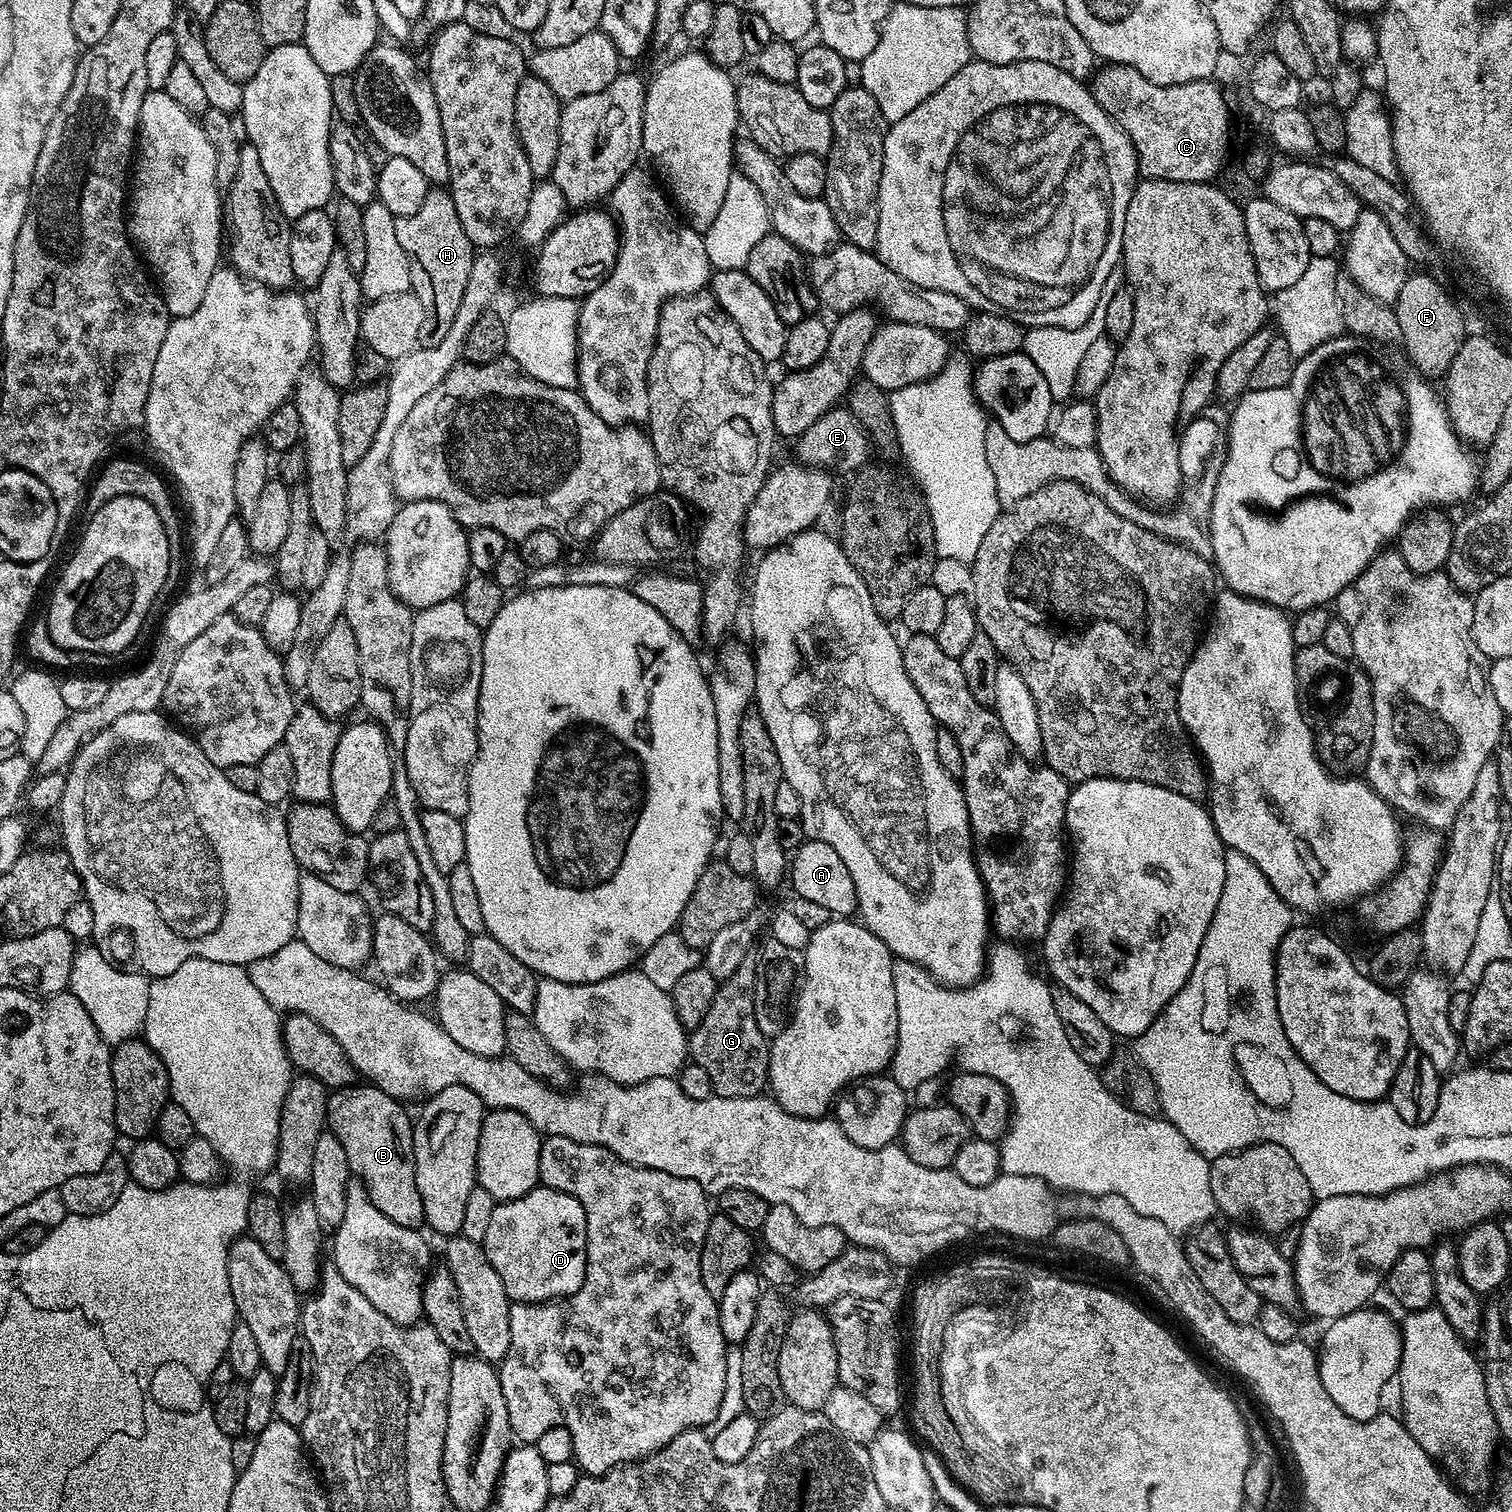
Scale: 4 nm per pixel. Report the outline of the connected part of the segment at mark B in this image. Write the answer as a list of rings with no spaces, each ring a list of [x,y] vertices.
[[[356,1082],[347,1088],[337,1088],[328,1097],[327,1127],[342,1142],[342,1150],[346,1150],[346,1158],[350,1162],[353,1177],[364,1184],[368,1200],[390,1222],[398,1222],[398,1226],[419,1229],[424,1224],[422,1197],[418,1195],[418,1182],[414,1182],[414,1142],[412,1141],[413,1117],[403,1103],[396,1097],[386,1094],[367,1082]]]

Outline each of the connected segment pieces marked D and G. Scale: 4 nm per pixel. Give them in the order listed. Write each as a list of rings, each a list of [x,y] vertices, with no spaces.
[[[537,1186],[522,1194],[522,1198],[497,1203],[482,1243],[486,1258],[490,1258],[490,1266],[494,1266],[494,1270],[498,1270],[498,1278],[502,1278],[502,1286],[509,1301],[517,1304],[543,1304],[572,1296],[582,1286],[586,1274],[586,1210],[582,1210],[582,1202],[578,1202],[578,1198],[562,1194],[562,1190]]]
[[[751,954],[739,963],[738,970],[719,981],[714,1002],[706,1010],[706,1018],[691,1029],[688,1038],[688,1054],[691,1063],[703,1066],[714,1082],[714,1093],[726,1098],[750,1098],[759,1096],[768,1088],[769,1037],[758,1030],[754,1014],[756,993],[756,967],[759,955]]]

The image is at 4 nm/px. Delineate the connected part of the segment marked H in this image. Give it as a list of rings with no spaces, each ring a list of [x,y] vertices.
[[[440,186],[433,187],[426,194],[426,202],[422,202],[415,214],[396,217],[394,230],[402,250],[406,250],[406,258],[410,258],[412,291],[418,302],[422,302],[424,317],[420,327],[420,344],[427,346],[442,342],[454,322],[454,314],[458,314],[474,259],[470,238],[466,238],[466,230],[462,230],[462,222],[458,222],[451,191]]]

